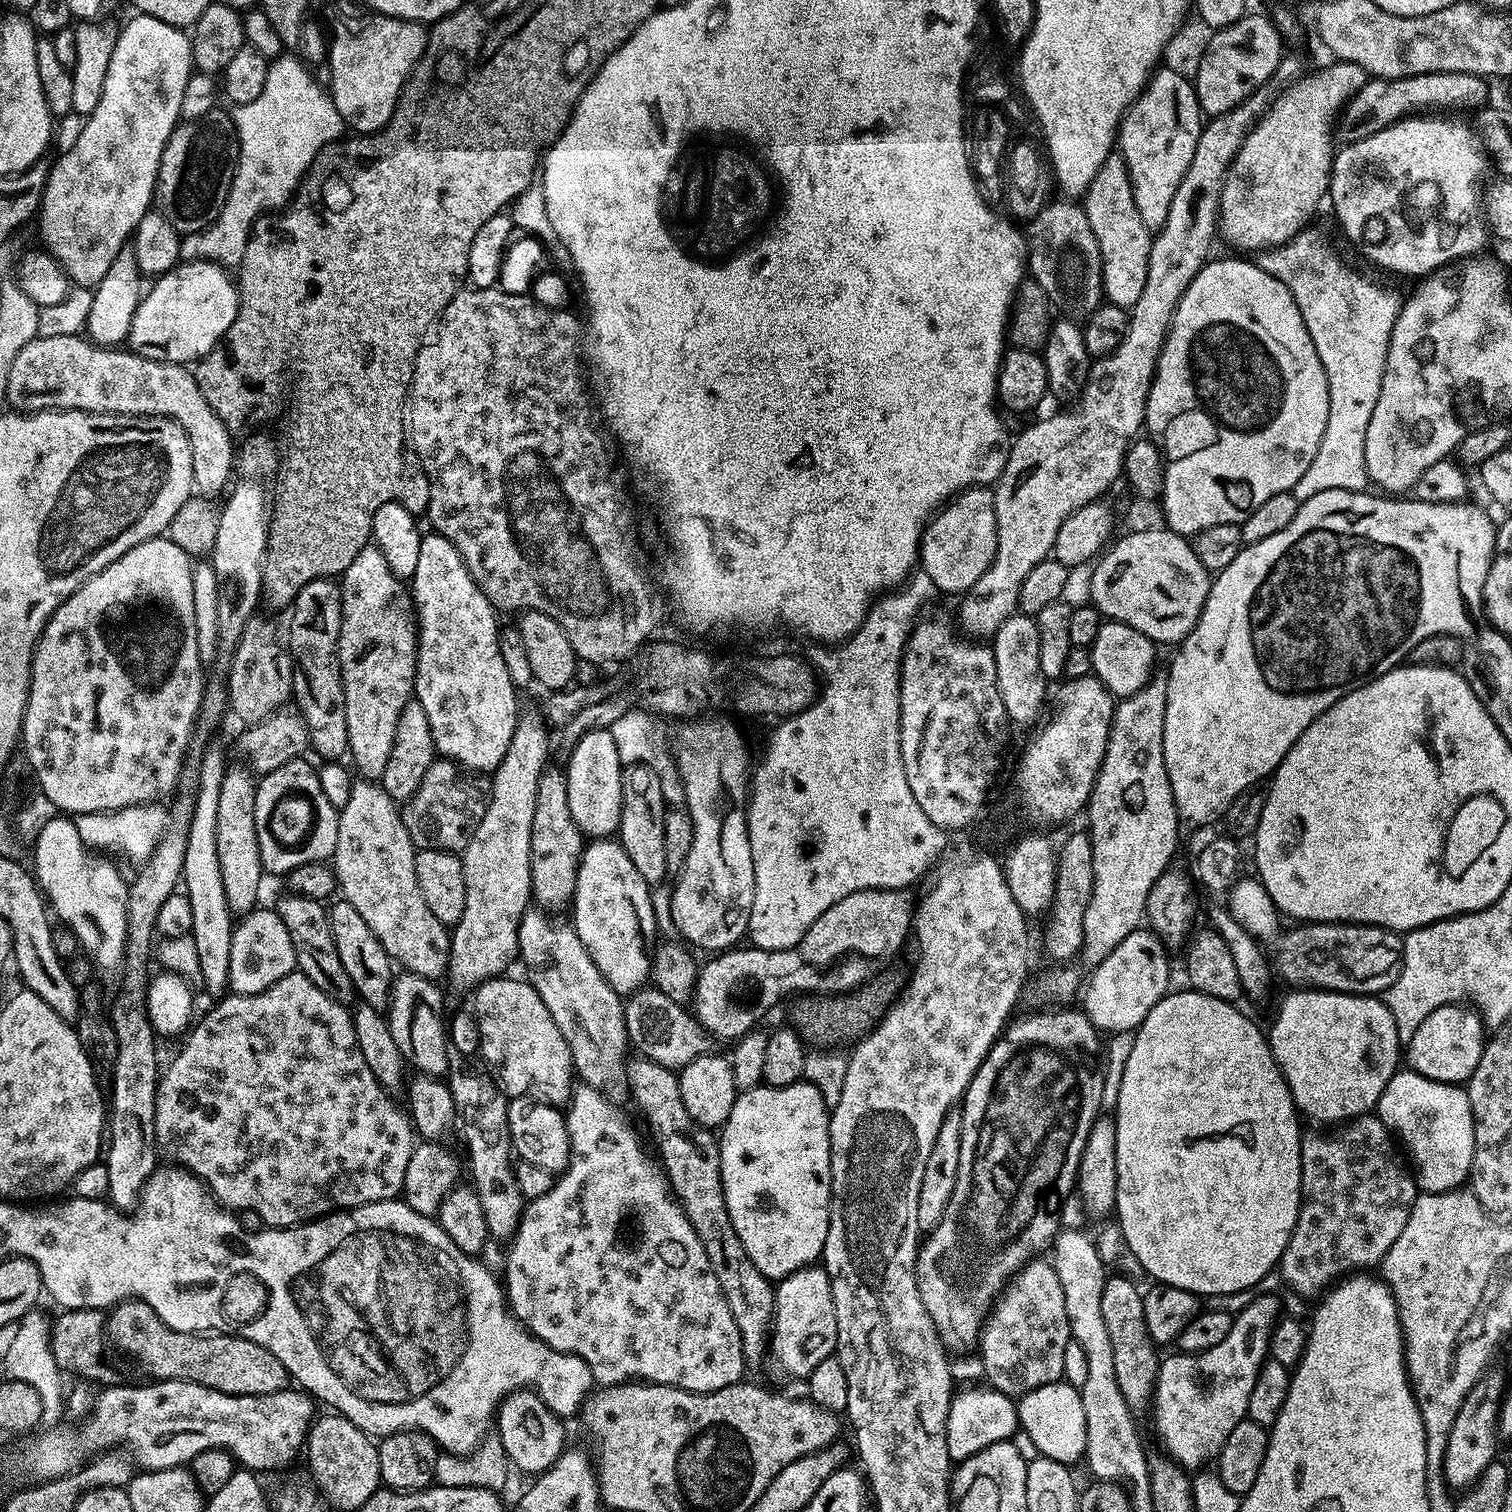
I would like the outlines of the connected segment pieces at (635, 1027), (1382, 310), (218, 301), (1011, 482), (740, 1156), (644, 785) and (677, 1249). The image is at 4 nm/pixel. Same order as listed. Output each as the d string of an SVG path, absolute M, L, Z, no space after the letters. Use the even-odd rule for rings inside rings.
M653 986L632 992L624 1004L624 1025L629 1043L641 1051L645 1059L664 1068L679 1071L699 1056L710 1051L711 1037L700 1027L697 1019L681 1003L670 1000Z
M1267 250L1259 256L1260 268L1277 276L1290 290L1328 379L1330 414L1326 430L1314 462L1298 478L1291 493L1303 502L1312 500L1314 494L1322 494L1322 490L1363 492L1370 484L1366 470L1366 426L1374 418L1374 406L1382 390L1390 338L1402 307L1401 297L1364 282L1342 268L1330 254L1316 256L1308 264L1288 264L1288 260L1280 264L1280 256L1271 256Z
M189 260L177 263L175 268L163 273L155 281L152 289L143 293L142 299L133 314L130 333L131 347L139 355L149 356L152 360L165 360L167 364L181 366L191 365L199 361L201 356L207 354L211 348L230 330L240 305L240 294L237 285L224 272L217 261L214 260Z
M1113 352L1108 353L1112 360L1110 364L1110 374L1106 374L1104 378L1088 378L1087 384L1084 385L1084 391L1080 393L1078 399L1071 406L1073 408L1068 408L1065 412L1060 412L1057 416L1052 416L1049 420L1040 420L1037 424L1032 424L1028 428L1029 436L1020 436L1011 441L1008 450L1008 461L1004 467L1003 474L1000 475L1000 479L996 481L994 485L994 495L996 498L996 535L998 537L999 543L1012 544L1016 543L1016 553L1013 554L1010 549L1001 547L998 552L999 559L995 561L994 568L995 571L1004 572L1004 581L1000 584L1000 589L997 592L992 592L989 596L972 596L976 594L968 594L963 597L964 600L960 604L960 616L964 619L964 624L969 628L972 633L980 638L991 637L997 630L1000 629L1002 622L1006 620L1008 616L1013 615L1017 611L1018 601L1020 599L1020 584L1025 578L1030 574L1030 570L1034 570L1036 564L1040 564L1043 560L1049 559L1050 553L1055 549L1056 546L1056 535L1058 530L1062 530L1062 522L1069 516L1071 512L1076 512L1082 506L1086 506L1090 502L1096 502L1101 499L1100 496L1100 484L1104 488L1108 488L1116 479L1121 479L1122 469L1124 466L1124 453L1128 451L1129 444L1132 443L1134 437L1137 435L1136 432L1141 431L1142 425L1145 423L1144 411L1148 405L1148 391L1152 385L1152 376L1156 372L1156 359L1153 356L1116 356Z
M811 1082L787 1084L781 1088L761 1086L751 1088L749 1092L740 1092L737 1095L734 1106L728 1115L728 1121L722 1125L722 1131L719 1133L720 1173L722 1174L722 1186L724 1187L726 1208L730 1214L730 1222L734 1226L750 1262L754 1262L754 1266L758 1266L760 1273L768 1277L769 1281L779 1282L800 1268L815 1265L823 1257L828 1223L832 1217L832 1151L830 1150L830 1130L828 1129L829 1119L829 1105L825 1104L823 1094Z
M634 764L622 771L622 804L620 810L620 827L618 829L618 843L623 848L630 862L634 862L634 870L642 874L642 878L650 886L656 886L660 879L668 876L666 864L666 846L663 844L663 822L666 811L664 787L654 770L646 764Z
M583 1082L575 1085L566 1108L568 1124L568 1165L559 1173L552 1189L536 1200L527 1201L520 1213L519 1221L511 1237L512 1249L508 1252L508 1265L504 1268L506 1281L506 1299L510 1305L511 1315L524 1325L542 1343L548 1344L556 1352L568 1352L571 1356L582 1358L592 1372L592 1379L600 1386L619 1386L639 1378L653 1384L670 1384L673 1388L682 1388L685 1392L717 1392L731 1384L741 1383L746 1365L744 1343L736 1325L734 1314L726 1302L724 1292L718 1286L718 1278L714 1278L714 1270L710 1266L710 1258L706 1258L706 1250L688 1221L688 1216L680 1206L669 1183L667 1175L655 1159L644 1153L632 1124L604 1097L599 1088L593 1088ZM644 1328L652 1328L649 1336L640 1337Z

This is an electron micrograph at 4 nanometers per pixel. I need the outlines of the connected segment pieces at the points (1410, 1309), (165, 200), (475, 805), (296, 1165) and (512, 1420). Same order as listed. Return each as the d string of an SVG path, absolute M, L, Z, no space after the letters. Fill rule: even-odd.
M1471 1190L1417 1195L1402 1234L1398 1234L1394 1246L1390 1246L1382 1261L1382 1279L1391 1288L1396 1311L1400 1314L1406 1370L1410 1376L1436 1368L1442 1372L1449 1370L1453 1334L1468 1320L1468 1312L1472 1312L1472 1304L1478 1303L1476 1296L1480 1296L1480 1288L1468 1284L1468 1232L1492 1232L1496 1227L1480 1209Z
M216 115L177 123L162 150L154 200L159 211L180 234L202 232L216 219L236 172L236 125L231 119L224 117L223 120Z
M436 758L426 770L417 792L407 801L402 812L406 830L417 849L460 854L468 848L474 830L478 830L478 822L484 817L486 792L471 780L471 775L463 774L468 775L455 760L447 758Z
M293 970L274 986L253 996L225 995L219 1001L220 1008L224 1012L234 1012L232 1020L216 1028L210 1019L202 1019L196 1029L193 1027L187 1033L189 1036L184 1049L173 1058L168 1069L163 1069L156 1087L156 1113L150 1128L159 1155L169 1156L172 1159L169 1161L183 1166L202 1181L225 1209L256 1211L269 1228L295 1228L297 1224L307 1224L310 1220L337 1210L351 1210L379 1200L397 1199L404 1190L406 1166L410 1166L414 1147L414 1125L405 1109L403 1112L392 1101L395 1099L374 1078L370 1066L366 1066L366 1058L362 1058L362 1050L358 1050L355 1040L353 1013L348 1008L344 1009L334 997L314 986L314 982L299 970Z
M515 1390L500 1401L498 1407L498 1435L508 1463L520 1472L539 1474L547 1472L553 1462L565 1451L564 1428L561 1417L548 1409L532 1390Z

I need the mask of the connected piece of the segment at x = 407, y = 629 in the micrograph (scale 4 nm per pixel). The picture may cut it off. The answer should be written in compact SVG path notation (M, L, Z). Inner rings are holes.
M375 546L363 548L350 562L339 581L342 598L342 626L338 638L340 673L344 683L348 752L360 770L359 775L373 782L379 781L395 744L399 716L413 699L416 687L416 650L418 647L418 617L412 593L405 581L390 570L386 558Z

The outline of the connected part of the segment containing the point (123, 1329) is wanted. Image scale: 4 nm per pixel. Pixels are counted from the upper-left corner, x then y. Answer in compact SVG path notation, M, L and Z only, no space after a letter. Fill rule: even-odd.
M129 1298L113 1307L106 1316L106 1336L113 1346L128 1356L136 1356L136 1360L149 1372L153 1381L185 1380L198 1383L228 1395L268 1395L271 1392L287 1389L290 1384L288 1371L258 1342L242 1338L239 1334L197 1334L195 1332L179 1332L166 1326L154 1314L147 1302L139 1298Z

